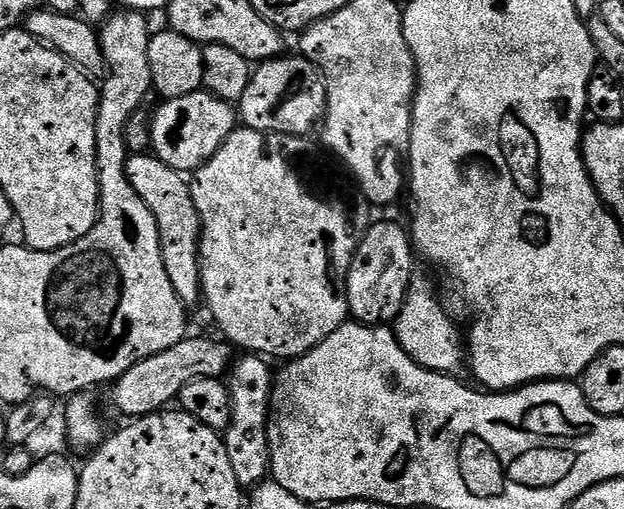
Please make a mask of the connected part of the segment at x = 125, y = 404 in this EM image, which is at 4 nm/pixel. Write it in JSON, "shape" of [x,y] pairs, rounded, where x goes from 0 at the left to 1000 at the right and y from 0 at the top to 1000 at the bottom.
{"shape":[[[301,660],[277,676],[277,684],[264,684],[264,692],[252,692],[252,699],[239,699],[239,707],[213,715],[213,723],[207,723],[207,731],[196,735],[176,760],[179,794],[199,813],[199,823],[229,821],[272,800],[296,754],[309,754],[309,747],[324,743],[357,743],[373,717],[373,688],[362,670],[345,664]]]}

